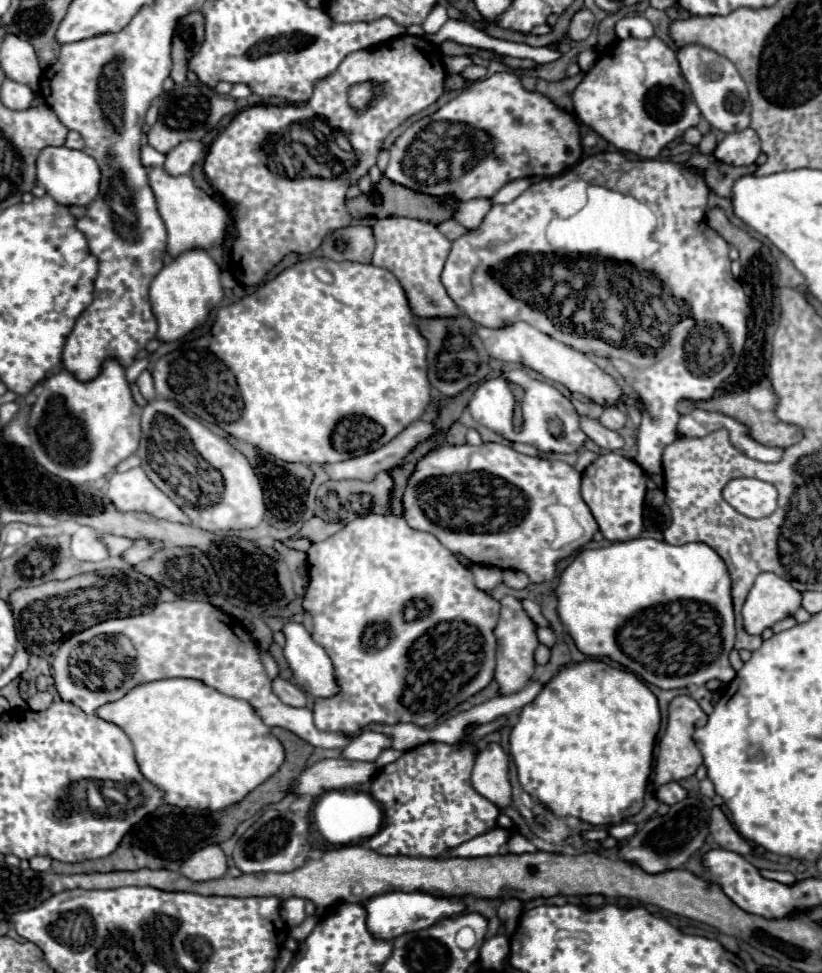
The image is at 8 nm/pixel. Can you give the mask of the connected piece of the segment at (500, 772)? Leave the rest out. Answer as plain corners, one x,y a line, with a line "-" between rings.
490,743
478,753
472,769
474,789
492,801
498,809
512,805
512,787
508,779
508,755
498,743

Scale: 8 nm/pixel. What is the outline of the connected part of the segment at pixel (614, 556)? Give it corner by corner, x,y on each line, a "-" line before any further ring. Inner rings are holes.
636,537
582,551
560,575
556,595
558,615
584,655
608,657
660,689
680,689
690,685
700,687
710,679
720,679
722,683
734,679
736,671
728,661
736,641
730,591
732,579
722,557
712,547
704,543
670,545
666,541
-
636,629
650,629
650,635

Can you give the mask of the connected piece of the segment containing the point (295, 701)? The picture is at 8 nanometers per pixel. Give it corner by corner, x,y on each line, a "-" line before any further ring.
282,677
272,679
272,693
276,693
276,697
286,705
292,705
292,707
304,707
306,705
304,693
294,683
290,683

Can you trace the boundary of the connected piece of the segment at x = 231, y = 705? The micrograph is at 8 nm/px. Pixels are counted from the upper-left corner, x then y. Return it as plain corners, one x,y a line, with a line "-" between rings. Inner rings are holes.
160,679
130,689
122,699
96,711
102,719
118,725
130,737
142,775
166,795
164,803
192,809
224,809
244,799
252,789
272,777
284,763
282,743
268,733
264,721
244,699
228,697
198,679

